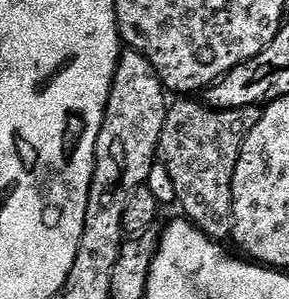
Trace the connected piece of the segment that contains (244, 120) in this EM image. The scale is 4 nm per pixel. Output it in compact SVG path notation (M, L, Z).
M180 98L169 107L162 126L162 138L156 155L166 166L174 182L176 204L184 207L183 215L193 226L202 229L212 240L224 242L231 237L232 183L242 146L260 121L260 108L243 108L217 112L196 98Z

